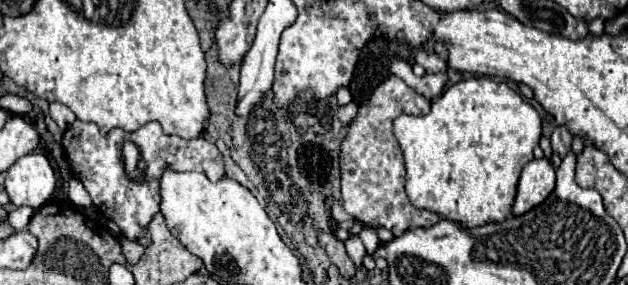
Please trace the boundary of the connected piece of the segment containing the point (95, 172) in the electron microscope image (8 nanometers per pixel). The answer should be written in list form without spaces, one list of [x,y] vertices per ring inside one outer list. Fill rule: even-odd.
[[[76,120],[64,132],[62,146],[68,158],[70,168],[74,170],[76,178],[84,184],[86,192],[92,198],[92,204],[102,210],[106,218],[118,224],[122,236],[126,240],[138,240],[148,230],[152,218],[160,212],[160,180],[164,170],[174,172],[204,172],[212,182],[224,178],[224,158],[220,150],[204,140],[178,140],[178,136],[166,136],[158,122],[150,122],[140,130],[128,134],[128,140],[134,142],[142,156],[142,168],[136,168],[134,174],[126,174],[124,160],[122,160],[122,144],[126,140],[126,132],[114,128],[106,136],[98,132],[94,122]]]

